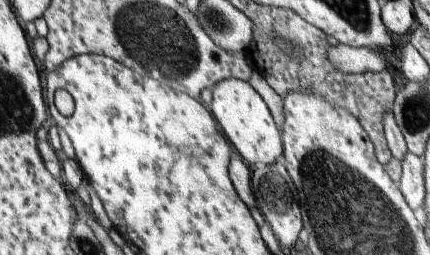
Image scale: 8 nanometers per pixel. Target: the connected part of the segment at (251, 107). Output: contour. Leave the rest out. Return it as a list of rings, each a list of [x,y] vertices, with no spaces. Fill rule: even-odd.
[[[234,78],[219,81],[212,87],[210,109],[219,118],[224,133],[227,133],[228,139],[249,167],[273,164],[283,155],[281,131],[278,131],[264,99],[247,81]]]

